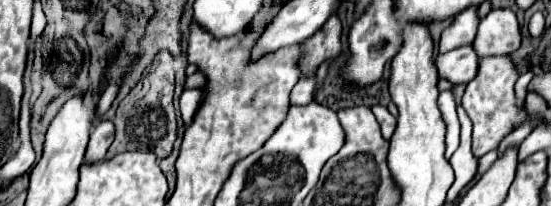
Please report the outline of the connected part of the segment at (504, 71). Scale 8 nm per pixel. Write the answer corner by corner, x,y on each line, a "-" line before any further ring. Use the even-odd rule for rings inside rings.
487,56
479,60
477,76
467,84
463,94
463,108
473,122
473,156
481,158
489,150
497,148
497,144
525,120
525,110
517,108
515,100
515,82
519,74
513,62
507,56

